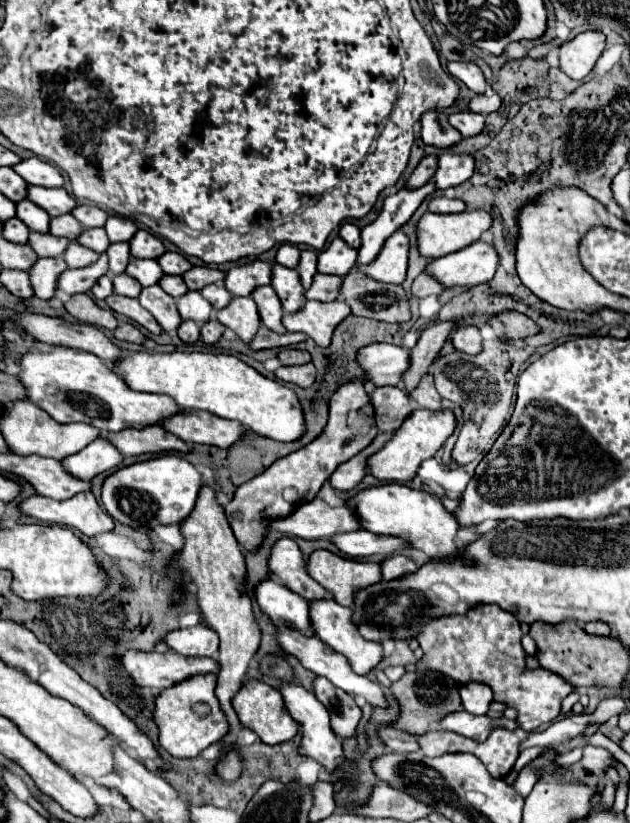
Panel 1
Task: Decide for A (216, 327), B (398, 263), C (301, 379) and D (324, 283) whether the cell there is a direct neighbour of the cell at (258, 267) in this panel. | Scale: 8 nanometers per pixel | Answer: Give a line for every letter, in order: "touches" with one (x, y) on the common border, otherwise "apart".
A: apart
B: apart
C: apart
D: apart

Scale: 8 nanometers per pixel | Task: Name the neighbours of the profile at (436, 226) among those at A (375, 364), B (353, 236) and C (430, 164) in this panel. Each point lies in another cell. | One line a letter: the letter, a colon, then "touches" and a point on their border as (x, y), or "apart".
A: apart
B: apart
C: apart

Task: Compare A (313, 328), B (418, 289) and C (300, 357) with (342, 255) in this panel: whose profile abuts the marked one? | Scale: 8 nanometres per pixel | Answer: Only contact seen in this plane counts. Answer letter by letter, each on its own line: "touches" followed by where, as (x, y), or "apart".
A: apart
B: apart
C: apart

